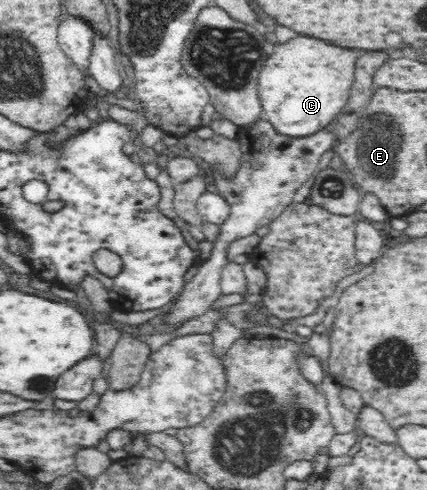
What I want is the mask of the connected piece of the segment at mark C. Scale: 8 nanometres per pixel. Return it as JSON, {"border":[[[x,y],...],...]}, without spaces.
{"border":[[[296,37],[290,39],[288,43],[276,45],[274,53],[268,57],[268,63],[264,63],[257,77],[256,90],[261,101],[262,118],[268,120],[276,133],[290,138],[306,138],[330,127],[347,103],[348,89],[352,87],[354,61],[356,61],[356,53],[352,49],[332,47],[322,39]]]}

